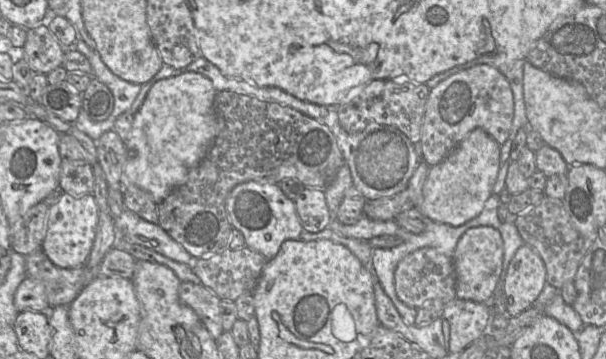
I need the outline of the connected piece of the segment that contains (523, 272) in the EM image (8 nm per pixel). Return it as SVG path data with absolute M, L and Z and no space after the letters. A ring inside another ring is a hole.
M524 243L512 257L504 280L506 306L511 317L531 307L546 283L542 258Z

